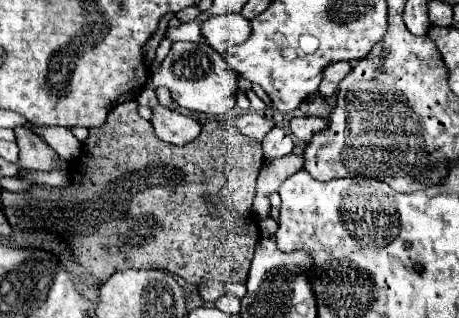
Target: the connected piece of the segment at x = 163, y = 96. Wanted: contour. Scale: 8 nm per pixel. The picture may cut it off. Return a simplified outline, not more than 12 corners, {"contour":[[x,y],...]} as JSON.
{"contour":[[156,88],[162,106],[184,112],[174,104],[168,88]]}

